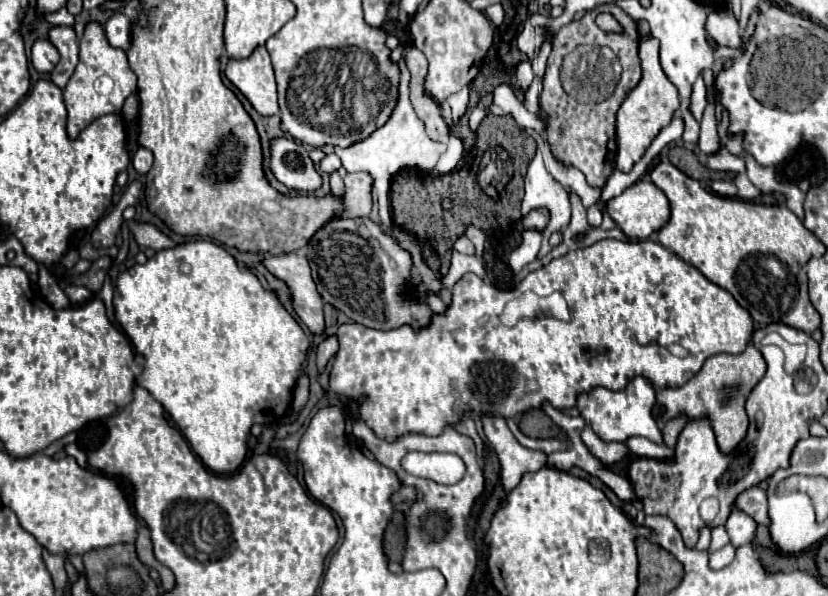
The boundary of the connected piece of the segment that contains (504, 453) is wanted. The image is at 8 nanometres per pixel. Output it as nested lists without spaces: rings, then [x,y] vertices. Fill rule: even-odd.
[[[482,417],[482,421],[484,435],[500,459],[502,487],[506,493],[510,493],[520,483],[524,473],[538,471],[546,465],[546,455],[542,451],[522,447],[502,417]]]

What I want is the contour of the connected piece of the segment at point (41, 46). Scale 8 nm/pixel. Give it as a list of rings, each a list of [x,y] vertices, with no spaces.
[[[48,39],[36,41],[30,57],[32,57],[32,65],[38,73],[50,73],[58,65],[58,59],[60,59],[56,47]]]

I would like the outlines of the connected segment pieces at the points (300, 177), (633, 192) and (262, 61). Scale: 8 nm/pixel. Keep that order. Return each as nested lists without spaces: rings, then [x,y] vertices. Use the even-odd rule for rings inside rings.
[[[276,137],[270,141],[270,171],[280,183],[296,191],[312,191],[322,183],[320,173],[316,173],[316,167],[308,157],[308,151],[302,147],[302,143],[288,137]]]
[[[640,179],[606,203],[606,213],[630,239],[648,239],[670,215],[666,195],[650,181]]]
[[[258,47],[246,61],[228,61],[226,77],[240,89],[260,115],[276,115],[276,81],[266,47]]]

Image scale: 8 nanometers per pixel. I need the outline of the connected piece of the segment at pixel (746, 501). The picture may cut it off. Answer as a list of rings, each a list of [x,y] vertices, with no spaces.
[[[750,487],[746,491],[742,491],[734,505],[744,511],[746,515],[750,515],[756,523],[758,523],[758,531],[756,531],[756,541],[764,547],[770,547],[772,541],[768,537],[768,525],[766,525],[766,493],[760,487]]]

